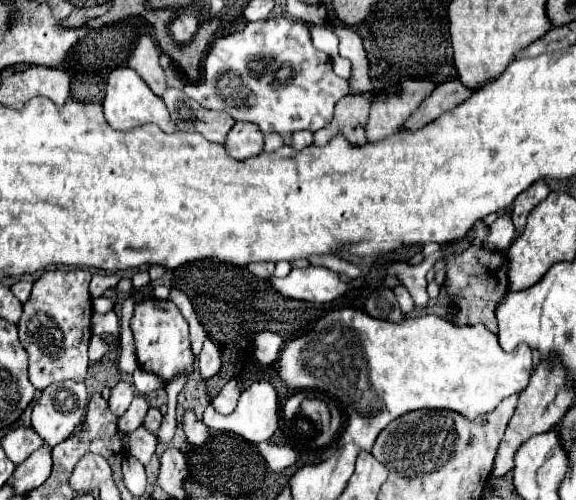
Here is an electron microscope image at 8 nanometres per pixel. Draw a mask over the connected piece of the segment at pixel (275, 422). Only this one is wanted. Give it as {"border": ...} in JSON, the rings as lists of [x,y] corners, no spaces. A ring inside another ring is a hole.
{"border":[[[255,381],[249,389],[245,389],[241,393],[239,405],[235,409],[233,415],[223,417],[219,413],[215,413],[215,409],[207,407],[203,413],[203,423],[207,427],[219,429],[219,431],[231,431],[237,433],[241,437],[245,437],[251,443],[261,443],[261,441],[269,441],[273,437],[273,433],[279,429],[279,401],[277,401],[277,393],[275,387],[269,381]]]}

